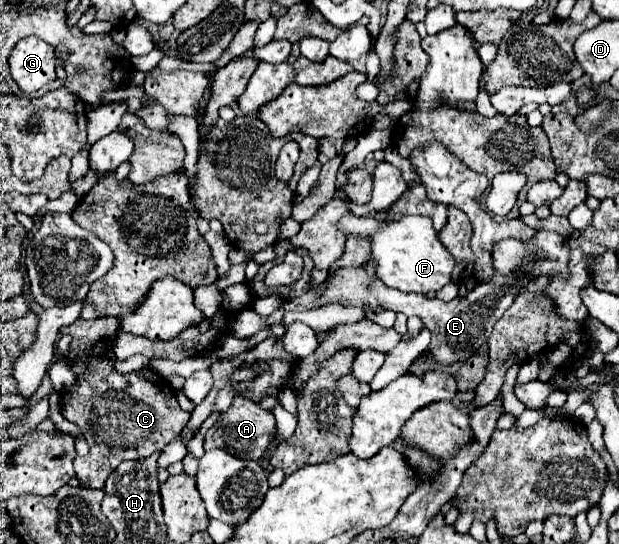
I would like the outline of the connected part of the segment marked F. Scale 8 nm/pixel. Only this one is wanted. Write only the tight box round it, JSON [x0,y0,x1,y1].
[339,215,457,293]

